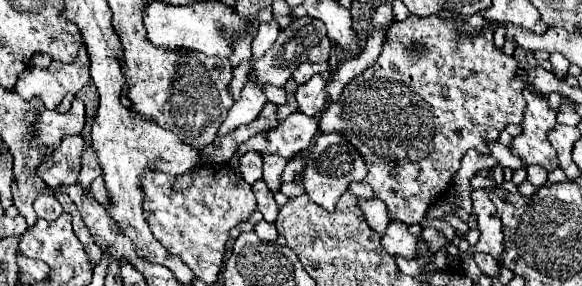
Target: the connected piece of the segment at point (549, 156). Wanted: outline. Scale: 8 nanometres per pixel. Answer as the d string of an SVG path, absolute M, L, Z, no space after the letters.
M524 91L526 109L522 119L522 135L514 137L510 149L520 155L526 165L540 165L548 173L558 167L556 151L548 141L548 131L556 125L556 113L548 107L548 99L544 95L534 95Z

